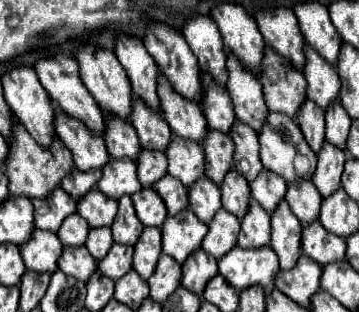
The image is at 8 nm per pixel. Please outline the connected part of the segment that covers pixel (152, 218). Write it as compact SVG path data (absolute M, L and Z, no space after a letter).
M143 188L141 192L131 196L135 204L137 218L143 222L143 226L161 226L167 218L165 202L161 202L161 196L157 196L155 190Z

